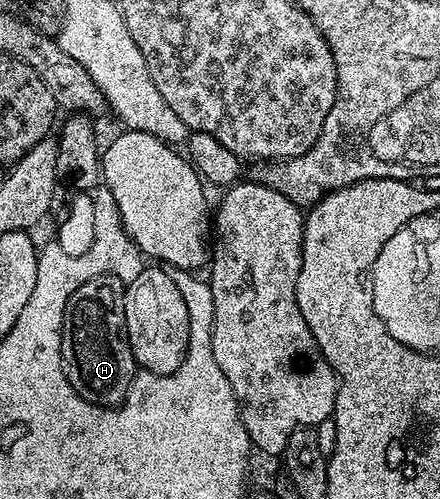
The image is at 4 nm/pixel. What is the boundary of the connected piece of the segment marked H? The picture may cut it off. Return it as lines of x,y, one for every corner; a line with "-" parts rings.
97,276
77,288
64,310
62,369
80,398
90,404
121,404
136,371
126,333
126,289
114,276

